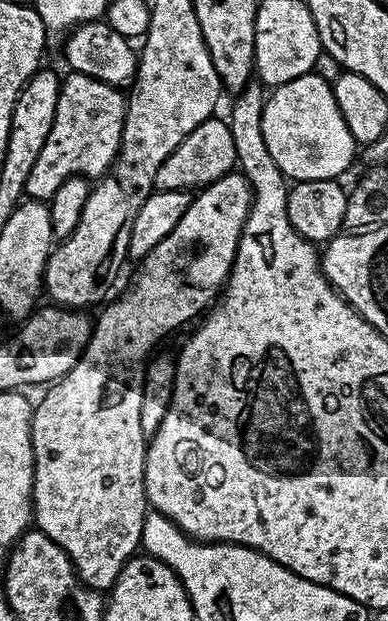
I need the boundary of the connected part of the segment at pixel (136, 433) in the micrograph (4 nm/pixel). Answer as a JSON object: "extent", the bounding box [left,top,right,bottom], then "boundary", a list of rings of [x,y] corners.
{"extent":[30,171,251,590],"boundary":[[[238,171],[228,172],[205,186],[186,206],[180,223],[176,223],[176,227],[147,257],[141,258],[139,265],[142,266],[130,290],[123,297],[116,298],[99,315],[98,321],[96,317],[90,342],[72,371],[51,384],[45,390],[47,393],[33,406],[34,414],[30,420],[34,452],[32,517],[37,529],[48,535],[48,539],[52,539],[70,557],[78,578],[89,589],[110,590],[126,562],[140,549],[142,524],[148,512],[144,487],[148,441],[140,425],[144,362],[155,348],[153,345],[165,333],[180,328],[194,316],[197,318],[219,296],[234,266],[238,240],[242,238],[242,228],[250,214],[251,200],[250,184]]]}

